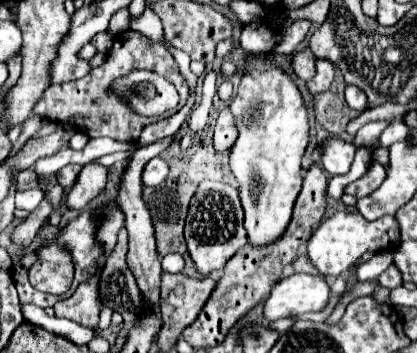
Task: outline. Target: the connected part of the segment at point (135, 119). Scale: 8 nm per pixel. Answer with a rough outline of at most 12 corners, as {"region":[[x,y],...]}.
{"region":[[120,32],[100,68],[48,86],[34,114],[90,138],[136,142],[160,120],[136,114],[112,84],[152,70],[188,84],[160,42]]}

